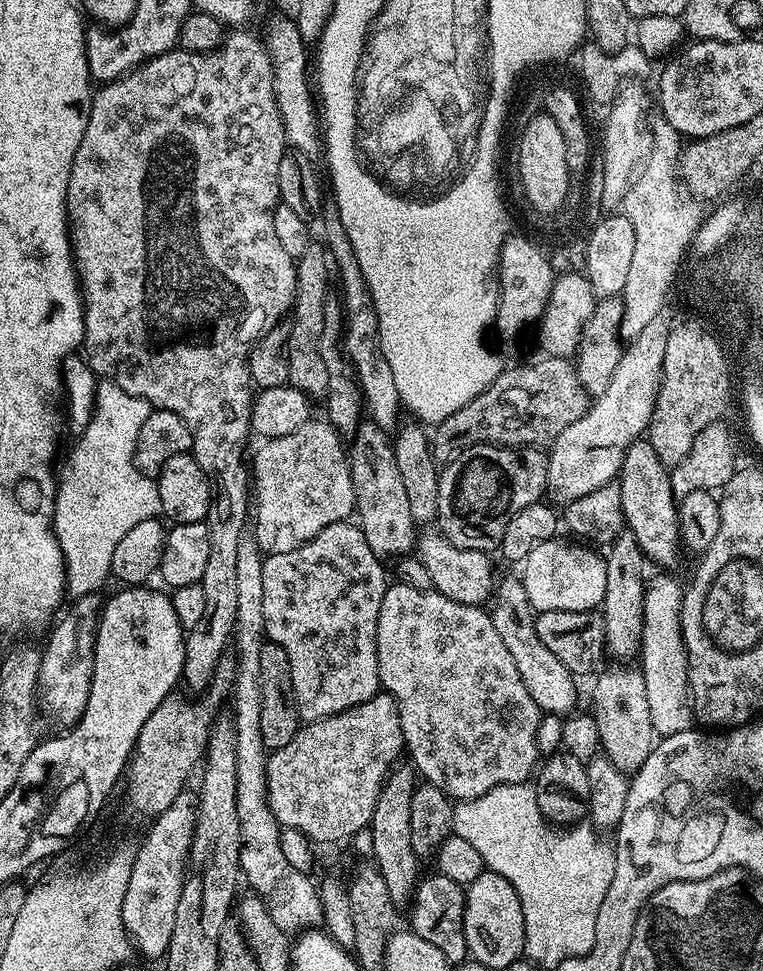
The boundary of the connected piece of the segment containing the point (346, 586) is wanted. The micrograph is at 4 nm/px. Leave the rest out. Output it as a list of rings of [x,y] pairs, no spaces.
[[[339,520],[326,526],[314,538],[310,538],[302,546],[294,550],[286,550],[282,554],[265,555],[262,566],[262,614],[264,615],[264,631],[271,643],[282,646],[290,658],[290,678],[294,682],[294,698],[296,709],[300,711],[301,721],[311,722],[324,720],[328,716],[336,716],[340,712],[350,710],[362,702],[372,699],[381,691],[380,675],[378,674],[378,654],[376,653],[376,635],[378,634],[378,610],[382,610],[382,598],[390,583],[384,577],[385,565],[380,557],[370,550],[366,543],[366,534],[362,534],[359,523]]]

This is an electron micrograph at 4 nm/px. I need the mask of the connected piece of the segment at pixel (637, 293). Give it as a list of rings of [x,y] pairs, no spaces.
[[[660,122],[659,125],[655,125],[654,131],[652,133],[652,154],[648,157],[646,163],[643,165],[642,171],[635,177],[634,183],[631,188],[628,189],[628,195],[624,197],[622,201],[622,212],[623,215],[626,215],[630,218],[630,226],[634,226],[634,254],[632,255],[632,259],[630,261],[630,270],[626,277],[626,286],[624,287],[624,291],[622,293],[622,299],[624,302],[624,313],[622,314],[622,318],[620,319],[620,338],[621,341],[629,342],[634,338],[638,338],[638,334],[642,334],[642,330],[646,326],[650,326],[650,322],[652,321],[652,314],[656,312],[657,309],[662,312],[665,311],[666,302],[664,299],[668,296],[668,291],[672,288],[672,282],[676,278],[676,271],[678,273],[682,268],[682,261],[685,259],[686,253],[689,251],[689,248],[692,246],[692,240],[695,238],[696,231],[699,230],[700,224],[702,221],[702,213],[700,214],[699,210],[696,208],[691,208],[688,204],[683,204],[680,201],[680,196],[676,193],[676,184],[678,188],[678,157],[682,151],[682,140],[678,133],[671,127],[671,125]]]

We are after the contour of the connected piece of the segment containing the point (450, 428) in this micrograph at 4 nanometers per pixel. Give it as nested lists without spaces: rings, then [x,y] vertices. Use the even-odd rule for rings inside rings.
[[[544,356],[533,364],[505,367],[500,376],[478,398],[466,402],[462,410],[450,414],[435,429],[434,455],[447,462],[457,454],[479,444],[498,444],[513,450],[521,446],[550,446],[566,430],[588,412],[590,397],[576,376],[571,359]]]

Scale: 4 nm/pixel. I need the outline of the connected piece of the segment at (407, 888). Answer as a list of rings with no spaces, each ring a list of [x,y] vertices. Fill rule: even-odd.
[[[408,762],[397,763],[380,786],[370,825],[371,859],[382,874],[386,890],[390,890],[390,898],[397,906],[404,906],[404,903],[407,905],[415,897],[416,886],[422,876],[421,861],[414,854],[414,846],[410,846],[410,798],[414,798],[417,786],[418,773],[415,767]]]

